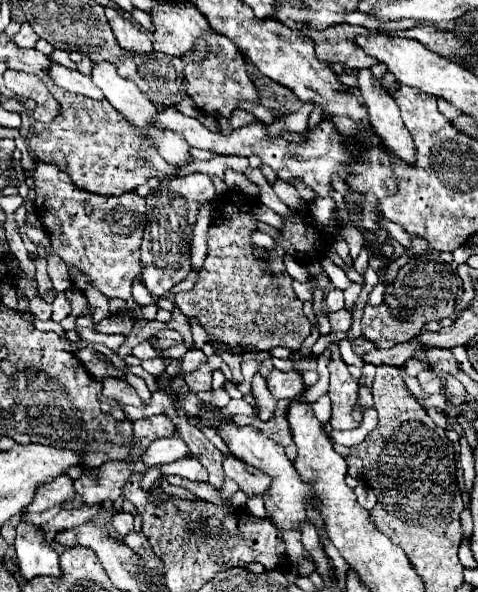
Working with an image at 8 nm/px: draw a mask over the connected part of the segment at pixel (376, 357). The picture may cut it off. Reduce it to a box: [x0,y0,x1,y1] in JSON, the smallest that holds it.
[362,341,420,367]

